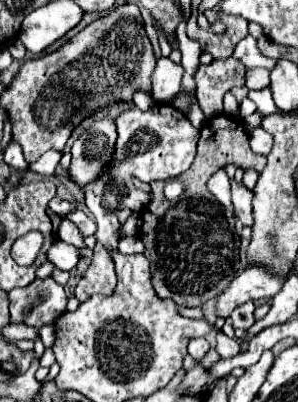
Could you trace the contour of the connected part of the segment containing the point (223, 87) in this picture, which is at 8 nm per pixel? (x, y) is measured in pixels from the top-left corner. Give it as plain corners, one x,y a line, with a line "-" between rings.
219,58
209,66
199,66
195,74
197,98
207,118
223,113
223,97
235,86
245,86
247,68
235,58

